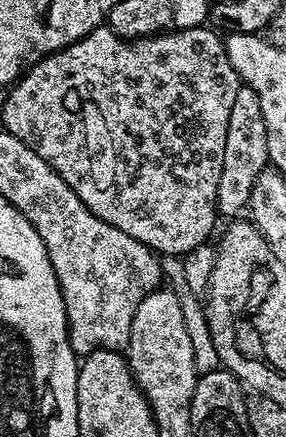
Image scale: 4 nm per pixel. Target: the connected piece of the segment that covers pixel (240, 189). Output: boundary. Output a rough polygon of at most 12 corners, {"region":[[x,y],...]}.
{"region":[[241,85],[218,181],[216,210],[232,221],[269,166],[268,134],[254,89]]}

